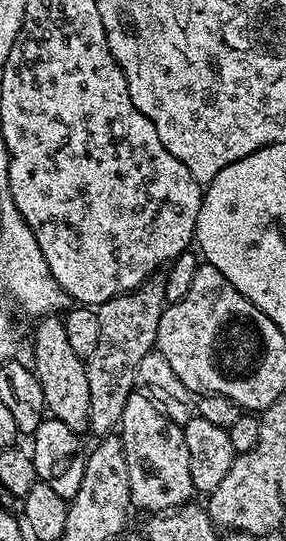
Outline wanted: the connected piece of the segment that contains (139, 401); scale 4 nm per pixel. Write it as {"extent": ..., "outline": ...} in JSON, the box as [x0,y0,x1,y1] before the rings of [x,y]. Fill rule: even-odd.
{"extent":[119,392,194,514],"outline":[[[134,392],[123,406],[119,437],[130,476],[130,498],[134,509],[142,508],[145,514],[160,514],[179,508],[194,499],[191,466],[187,462],[187,442],[182,425],[163,414],[143,394]]]}

